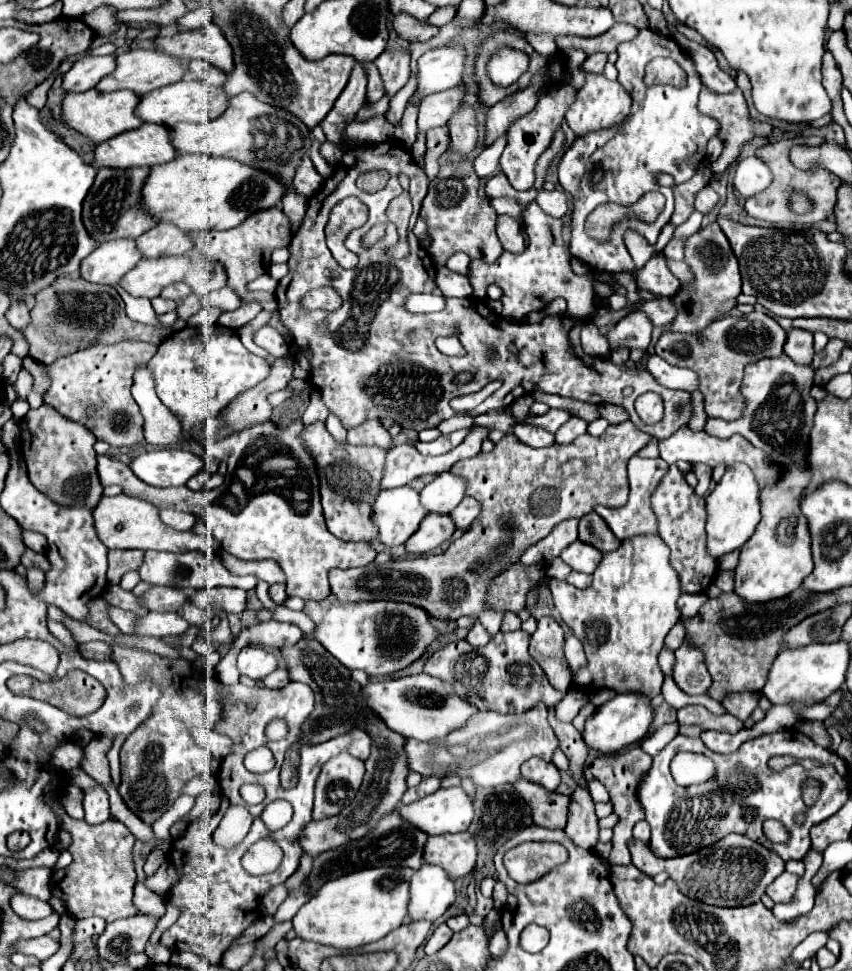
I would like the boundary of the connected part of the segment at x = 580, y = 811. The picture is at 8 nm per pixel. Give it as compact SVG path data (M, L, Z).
M582 784L578 785L572 794L568 824L564 832L576 846L584 850L592 850L598 842L598 818L594 814L594 802Z

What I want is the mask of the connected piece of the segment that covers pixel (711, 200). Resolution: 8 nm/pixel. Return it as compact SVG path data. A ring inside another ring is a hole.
M706 186L706 188L702 188L698 194L696 194L696 210L700 210L702 214L708 214L712 208L714 208L714 204L718 202L718 194L710 188L710 186Z

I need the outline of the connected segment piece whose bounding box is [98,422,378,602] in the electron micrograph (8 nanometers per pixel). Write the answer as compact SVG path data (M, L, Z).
M300 422L280 428L262 424L216 442L214 458L228 460L226 480L216 490L192 492L188 488L150 488L134 476L128 464L112 460L110 456L98 456L98 474L104 486L120 484L124 494L148 500L158 508L172 506L200 516L226 552L242 560L276 560L286 574L288 596L320 602L330 596L328 572L332 568L366 566L378 552L368 542L344 542L328 532L320 508L314 460L306 452L298 432L302 432Z

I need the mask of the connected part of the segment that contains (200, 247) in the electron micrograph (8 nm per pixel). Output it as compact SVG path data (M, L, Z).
M270 208L270 212L256 212L254 216L250 216L250 220L244 220L244 224L240 224L238 228L224 230L224 232L220 232L220 230L190 232L190 238L194 240L194 252L196 252L196 256L216 258L220 264L224 264L224 268L228 272L228 284L240 294L242 302L258 300L264 310L272 312L272 318L270 318L268 324L272 324L274 328L278 328L282 334L288 334L288 340L290 340L290 332L286 332L286 328L280 326L280 322L278 322L280 316L278 316L278 308L276 308L274 296L272 294L260 294L260 292L248 292L246 290L246 284L250 280L254 280L260 274L268 272L272 250L290 244L288 228L290 228L290 222L282 214L282 210L280 208Z

